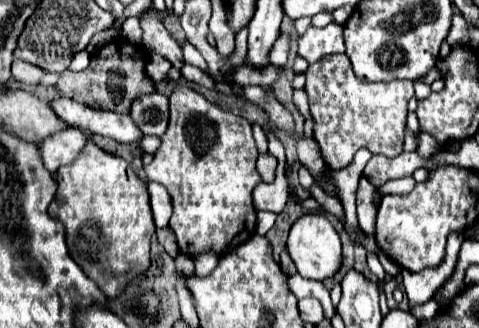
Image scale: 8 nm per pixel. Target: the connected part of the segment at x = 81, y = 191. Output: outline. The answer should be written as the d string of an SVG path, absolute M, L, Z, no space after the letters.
M88 142L80 156L66 166L60 166L56 172L58 192L48 208L48 214L54 220L60 220L66 228L66 244L72 260L84 270L88 278L92 278L98 288L108 296L116 298L128 286L136 274L144 274L150 264L150 236L156 232L148 190L146 184L134 174L132 166L118 156L112 156L92 142Z

